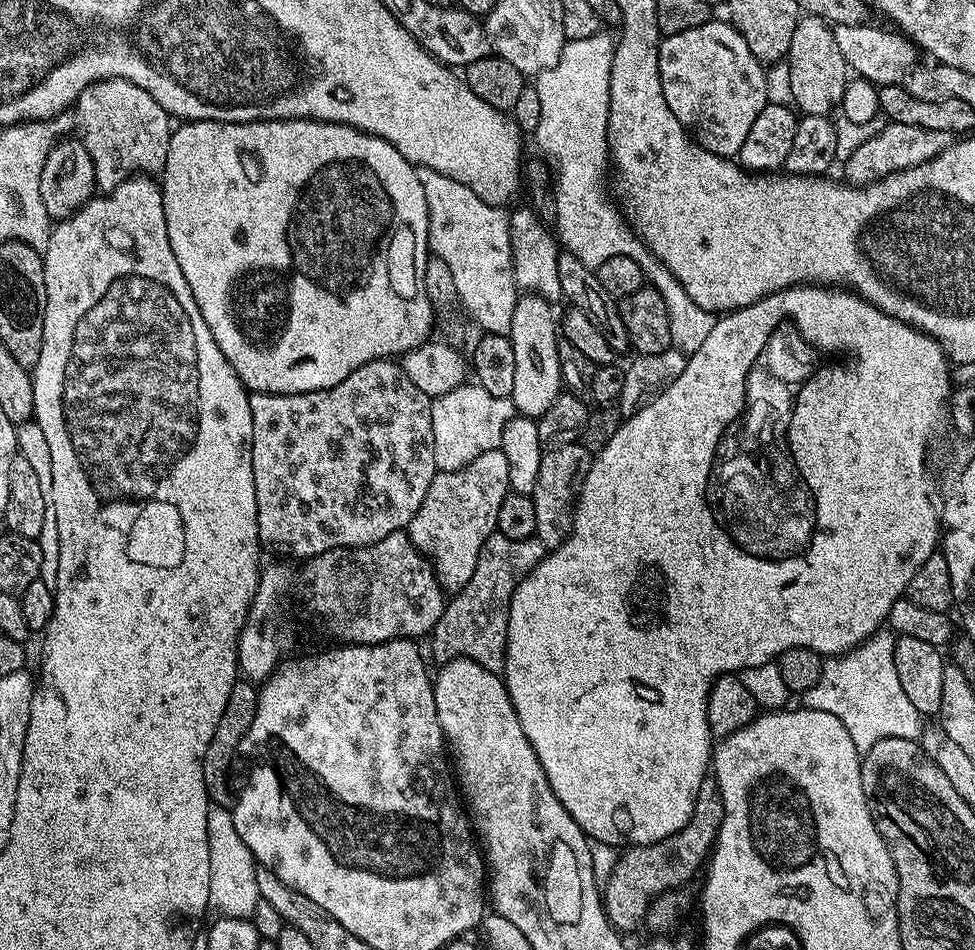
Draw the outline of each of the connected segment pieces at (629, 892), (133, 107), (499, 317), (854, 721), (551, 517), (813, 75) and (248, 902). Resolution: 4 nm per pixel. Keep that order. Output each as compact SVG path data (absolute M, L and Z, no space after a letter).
M706 778L698 790L698 798L694 802L694 810L690 814L690 822L682 826L670 838L662 838L662 842L653 844L637 844L627 849L628 853L621 855L616 866L608 876L602 888L604 912L613 928L636 928L645 923L648 907L652 900L662 893L675 888L683 889L684 884L696 871L705 867L716 846L716 835L722 826L722 798L720 787L715 779Z
M108 78L82 90L74 105L74 128L94 164L96 187L107 194L131 176L163 173L174 124L166 109L158 106L142 86L122 78Z
M417 168L416 173L418 182L422 182L422 194L426 194L431 255L446 262L457 286L463 311L470 317L471 323L476 323L481 333L508 335L510 318L514 318L518 299L509 213L499 204L482 202L474 190L462 186L462 182L454 182L454 178L446 178L446 174L438 174L438 170Z
M881 630L858 647L843 652L840 656L825 659L818 686L802 696L803 707L834 714L834 718L846 726L850 742L854 742L862 754L868 752L874 742L882 742L882 738L920 739L922 717L902 691L902 682L894 666L895 645L896 636L891 631Z
M579 442L563 444L557 448L549 447L545 451L542 467L538 470L538 486L534 486L531 495L534 502L535 537L544 543L545 549L562 546L562 542L566 542L572 533L576 502L593 459L593 453Z
M804 14L794 26L794 38L790 38L790 50L786 57L790 70L790 94L792 104L805 116L828 116L844 103L844 92L850 83L850 69L848 63L842 58L842 50L838 50L838 42L834 42L832 29L833 25L823 20L821 16Z
M212 804L206 814L206 834L208 835L208 845L210 846L210 905L217 908L217 913L231 914L241 918L251 918L254 910L260 905L260 890L258 888L258 874L256 859L250 854L250 846L242 842L238 835L238 830L234 827L234 818L231 808L223 808L217 804Z

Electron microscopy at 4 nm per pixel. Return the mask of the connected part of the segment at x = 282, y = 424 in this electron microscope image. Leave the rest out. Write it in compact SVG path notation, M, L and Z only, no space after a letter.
M395 359L372 360L363 364L361 368L342 378L338 386L298 394L252 392L248 401L252 419L252 469L258 506L256 517L261 545L281 544L282 547L304 556L303 558L311 558L335 548L361 548L395 532L403 532L414 518L414 514L418 514L418 506L422 506L422 498L426 498L426 490L430 490L430 482L434 482L438 471L434 462L433 397L422 394L422 390L418 390L418 386L414 386L414 382L406 378L403 367Z

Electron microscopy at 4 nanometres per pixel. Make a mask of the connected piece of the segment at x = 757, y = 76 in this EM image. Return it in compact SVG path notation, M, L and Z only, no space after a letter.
M713 18L707 24L694 26L694 30L663 37L658 50L658 74L662 78L666 106L670 106L674 118L682 122L692 139L719 156L739 157L742 142L746 142L746 134L750 134L750 126L754 126L754 118L768 105L765 65L750 54L750 46L746 46L746 38L742 38L740 31L731 23L724 21L723 24L719 18Z

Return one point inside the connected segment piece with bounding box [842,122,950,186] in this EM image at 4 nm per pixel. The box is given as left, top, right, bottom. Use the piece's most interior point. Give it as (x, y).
(894, 148)

